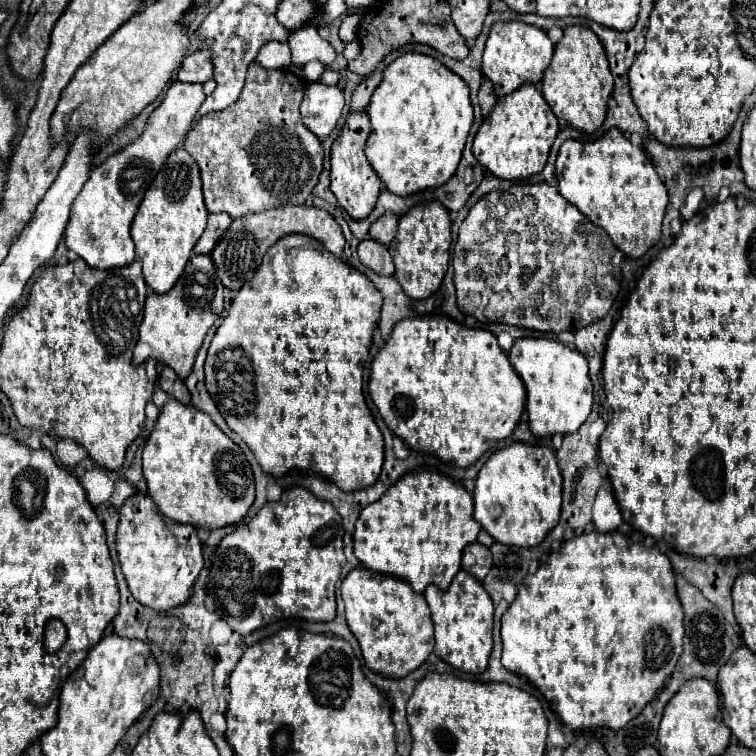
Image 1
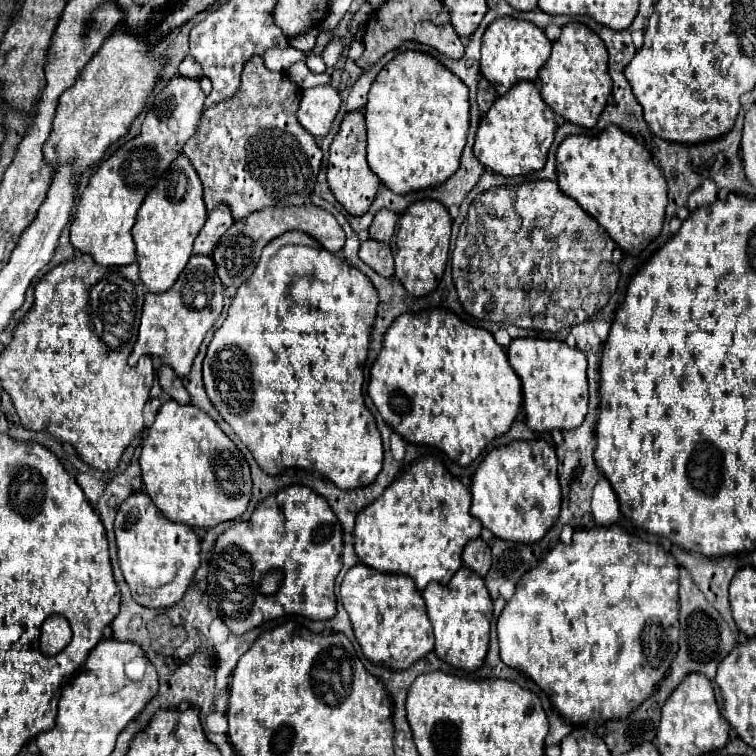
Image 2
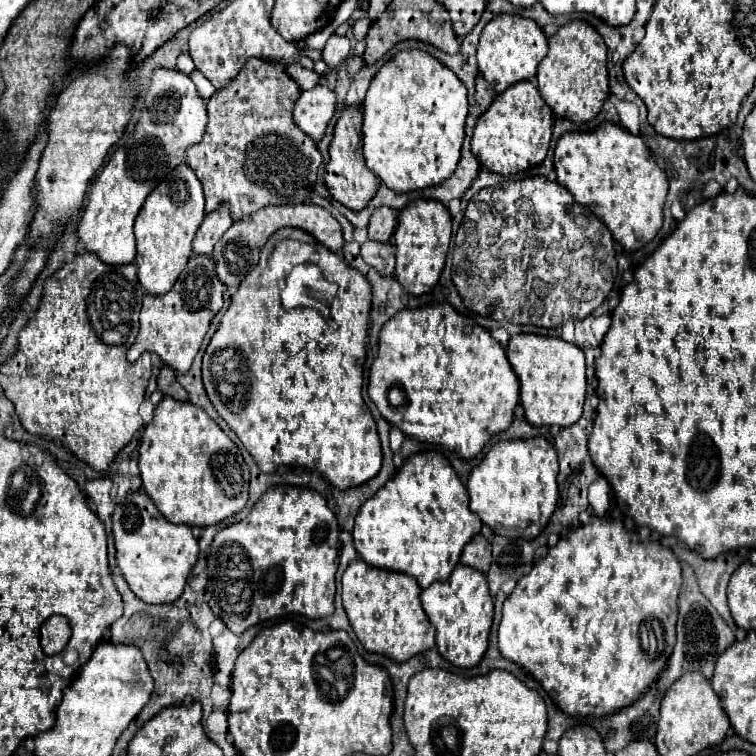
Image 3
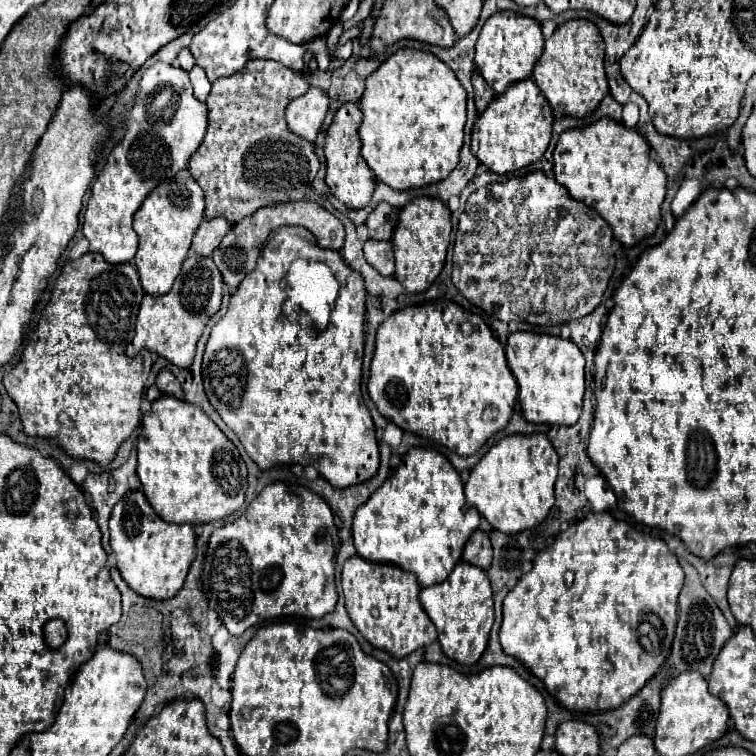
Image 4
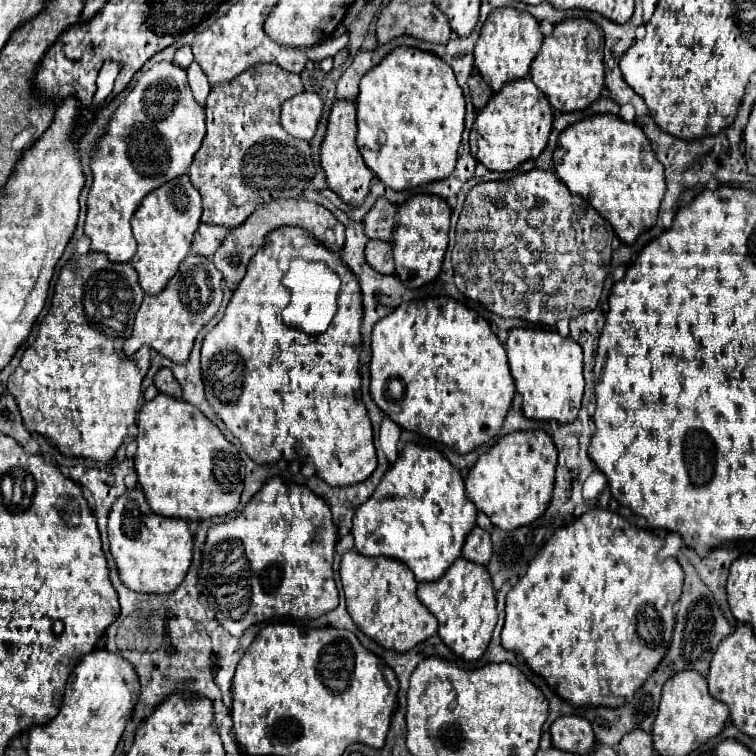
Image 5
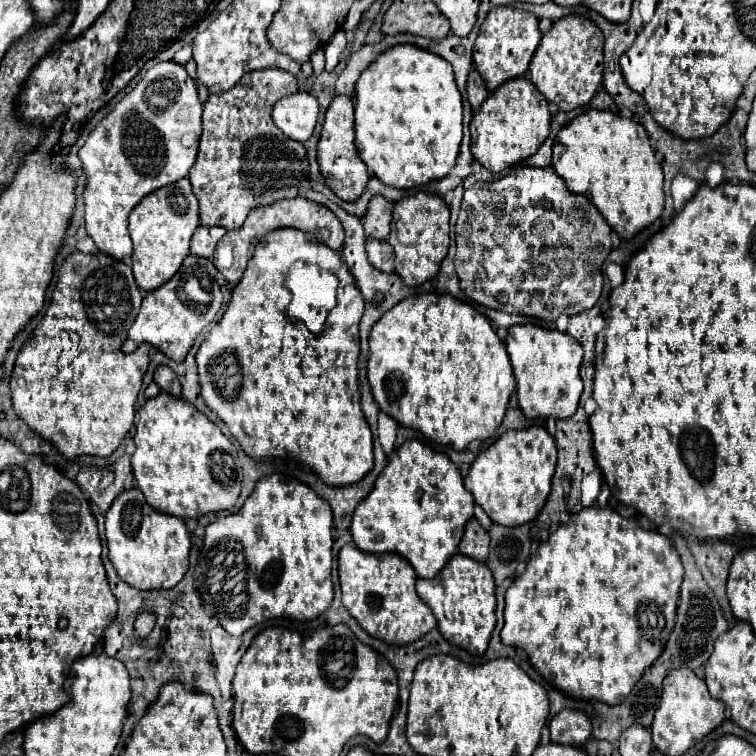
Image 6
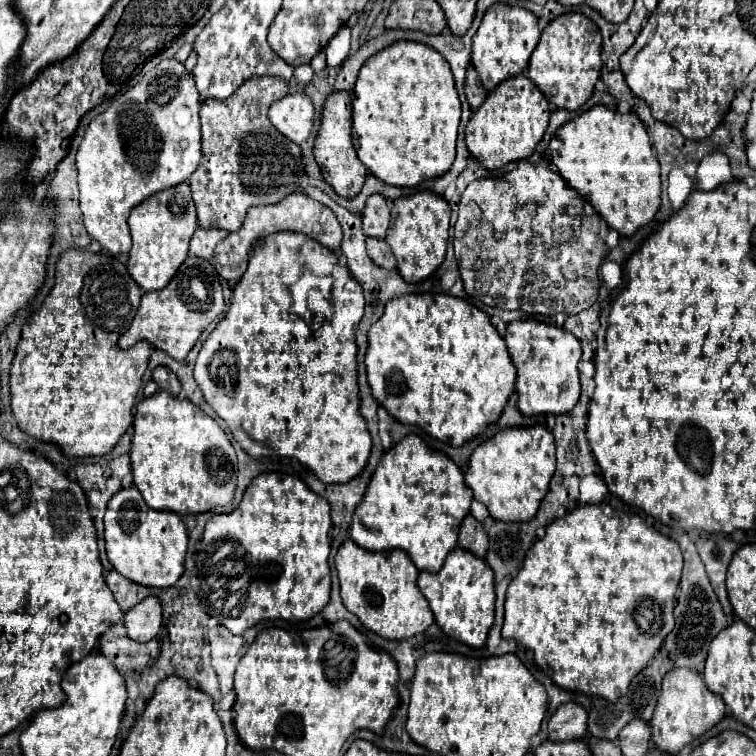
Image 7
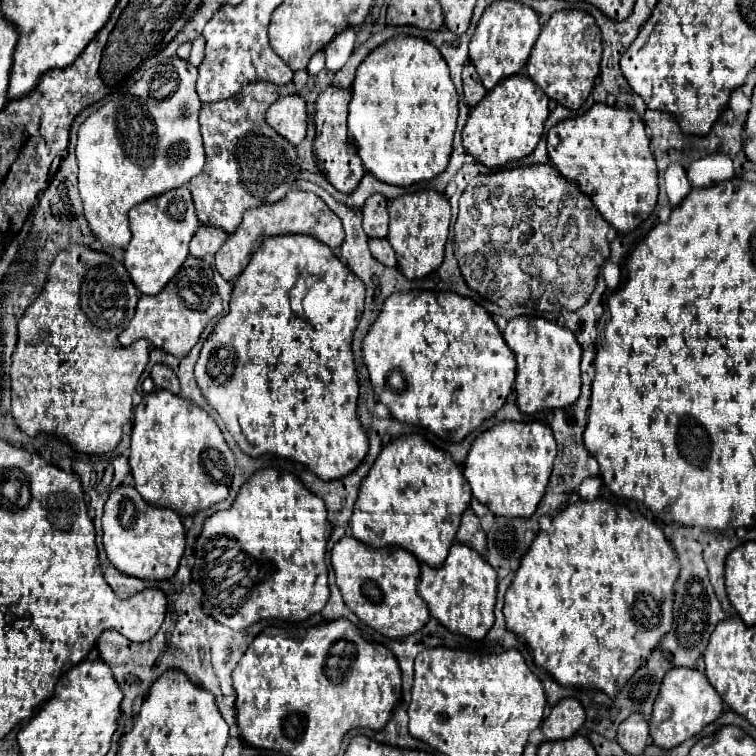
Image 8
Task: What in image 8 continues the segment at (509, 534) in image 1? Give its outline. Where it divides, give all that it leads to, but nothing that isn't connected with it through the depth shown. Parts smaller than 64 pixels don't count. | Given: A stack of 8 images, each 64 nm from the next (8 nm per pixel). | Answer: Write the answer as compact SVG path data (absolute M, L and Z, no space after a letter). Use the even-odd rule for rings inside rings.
M506 420L488 428L474 440L464 464L464 476L472 488L472 496L488 506L494 516L530 518L546 490L554 458L556 442L548 424L538 420Z

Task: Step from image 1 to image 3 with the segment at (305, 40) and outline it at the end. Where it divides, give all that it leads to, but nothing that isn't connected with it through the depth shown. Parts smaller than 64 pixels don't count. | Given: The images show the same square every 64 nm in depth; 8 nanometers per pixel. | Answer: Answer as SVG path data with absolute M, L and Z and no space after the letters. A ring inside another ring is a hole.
M332 34L326 42L326 48L324 48L324 60L330 68L336 68L340 66L346 56L350 54L350 40L346 36L338 36L338 34Z

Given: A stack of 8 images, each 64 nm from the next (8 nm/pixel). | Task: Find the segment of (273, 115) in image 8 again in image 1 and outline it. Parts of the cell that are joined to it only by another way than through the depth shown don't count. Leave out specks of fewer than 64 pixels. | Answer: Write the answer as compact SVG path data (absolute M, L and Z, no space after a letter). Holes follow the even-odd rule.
M308 84L304 90L304 100L300 106L302 122L312 134L324 140L336 126L344 108L344 94L336 86L326 84Z

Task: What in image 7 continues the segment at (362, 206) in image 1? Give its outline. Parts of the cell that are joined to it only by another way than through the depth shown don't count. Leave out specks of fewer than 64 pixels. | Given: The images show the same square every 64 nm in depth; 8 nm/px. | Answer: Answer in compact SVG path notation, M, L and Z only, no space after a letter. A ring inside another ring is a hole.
M332 92L324 100L324 110L322 110L322 122L320 130L314 142L314 158L322 170L324 180L336 190L336 194L352 198L360 192L364 178L368 174L366 166L360 164L352 138L350 138L350 128L352 128L352 94L350 92Z

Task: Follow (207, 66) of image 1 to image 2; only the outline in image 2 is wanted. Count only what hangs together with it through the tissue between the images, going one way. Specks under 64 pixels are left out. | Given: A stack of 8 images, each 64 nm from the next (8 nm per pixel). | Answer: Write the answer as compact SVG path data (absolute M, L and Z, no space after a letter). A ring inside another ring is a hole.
M186 56L186 58L180 62L178 74L180 74L180 76L186 76L186 78L200 78L200 76L204 76L202 70L200 70L200 66L194 62L192 56Z

